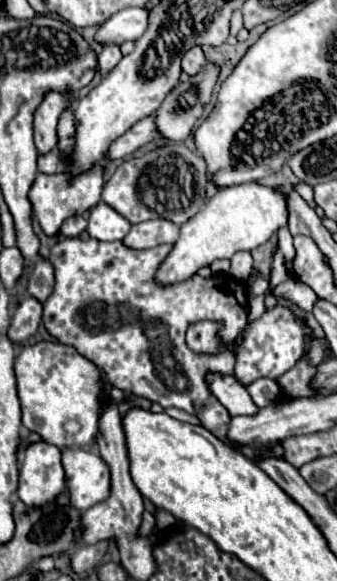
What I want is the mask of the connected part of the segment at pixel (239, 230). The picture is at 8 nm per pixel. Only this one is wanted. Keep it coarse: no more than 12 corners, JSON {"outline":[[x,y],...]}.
{"outline":[[218,190],[180,226],[156,282],[188,280],[288,224],[286,192]]}

